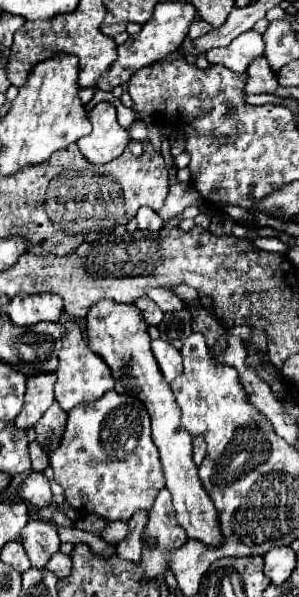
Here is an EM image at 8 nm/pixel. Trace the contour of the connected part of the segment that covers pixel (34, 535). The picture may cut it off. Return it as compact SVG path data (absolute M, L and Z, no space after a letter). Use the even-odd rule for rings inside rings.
M32 519L22 529L22 545L32 561L32 567L44 569L48 559L58 553L60 539L54 525L44 519Z

